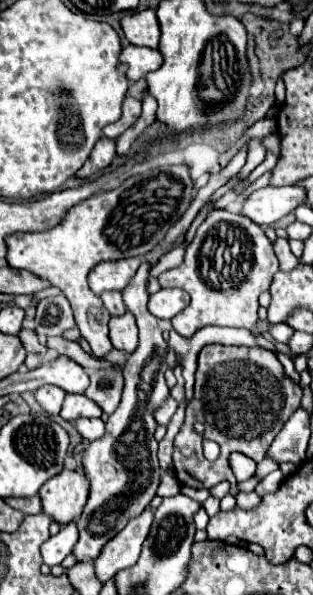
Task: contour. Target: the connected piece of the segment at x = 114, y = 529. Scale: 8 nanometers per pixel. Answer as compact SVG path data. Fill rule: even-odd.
M142 262L130 286L122 292L126 310L132 312L136 318L140 342L138 342L138 348L128 356L128 362L124 366L126 384L122 392L122 402L116 408L116 412L108 418L106 434L90 442L82 458L84 474L90 482L90 492L88 492L88 502L84 506L84 512L76 522L80 530L80 538L72 554L76 556L78 562L96 560L96 556L100 556L100 548L104 548L104 544L112 540L112 536L116 536L128 524L130 518L142 514L142 510L156 496L156 490L160 484L160 466L156 456L158 442L154 440L154 430L158 424L154 420L154 412L170 394L164 382L164 372L168 368L166 364L168 344L162 336L162 328L158 326L158 320L146 308L148 274L150 274L150 264Z

